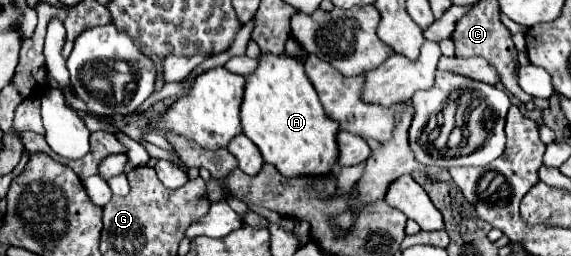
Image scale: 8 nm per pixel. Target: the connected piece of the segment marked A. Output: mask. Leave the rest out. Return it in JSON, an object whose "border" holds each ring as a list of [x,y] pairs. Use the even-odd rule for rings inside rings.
{"border":[[[261,52],[257,58],[257,68],[245,76],[245,94],[243,94],[243,110],[241,110],[241,126],[243,134],[259,148],[263,160],[281,170],[283,176],[299,176],[299,174],[327,174],[335,168],[337,162],[337,142],[335,136],[339,132],[337,122],[325,116],[325,110],[319,102],[319,96],[303,70],[303,62],[289,54],[271,54]]]}

